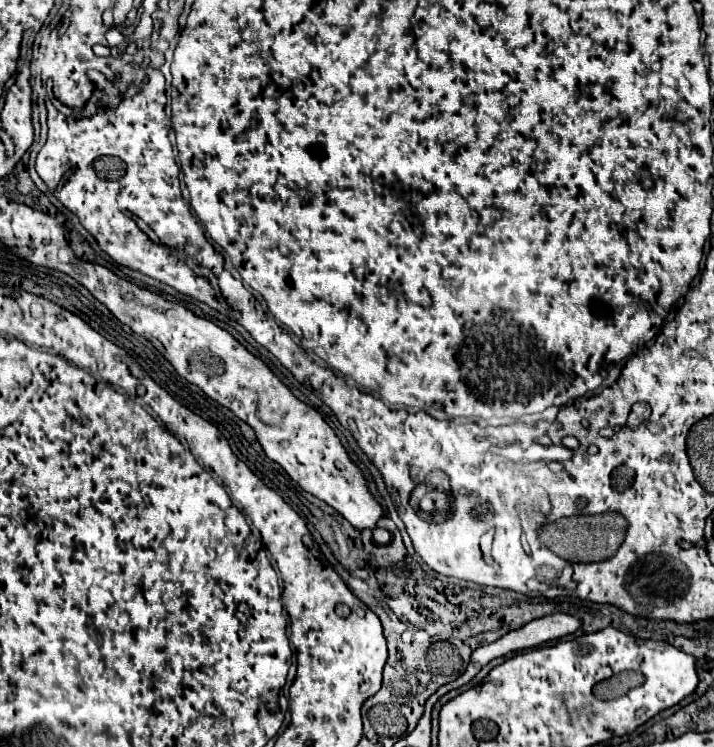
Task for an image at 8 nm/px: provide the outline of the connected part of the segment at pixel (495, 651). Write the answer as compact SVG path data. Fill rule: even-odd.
M549 614L543 618L531 620L529 624L501 636L499 640L485 644L485 646L479 646L471 656L471 664L485 666L487 662L491 662L499 656L507 656L511 652L535 648L543 642L569 636L575 630L579 630L581 624L583 624L581 618L571 616L571 614Z

